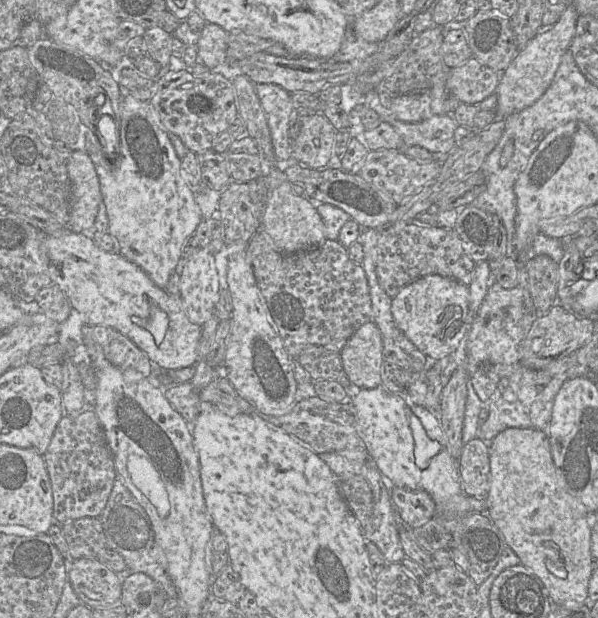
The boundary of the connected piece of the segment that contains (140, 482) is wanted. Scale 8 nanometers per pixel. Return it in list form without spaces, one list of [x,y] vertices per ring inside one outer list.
[[[130,455],[127,470],[133,484],[155,506],[158,514],[167,517],[170,511],[168,494],[154,465],[145,457]]]

